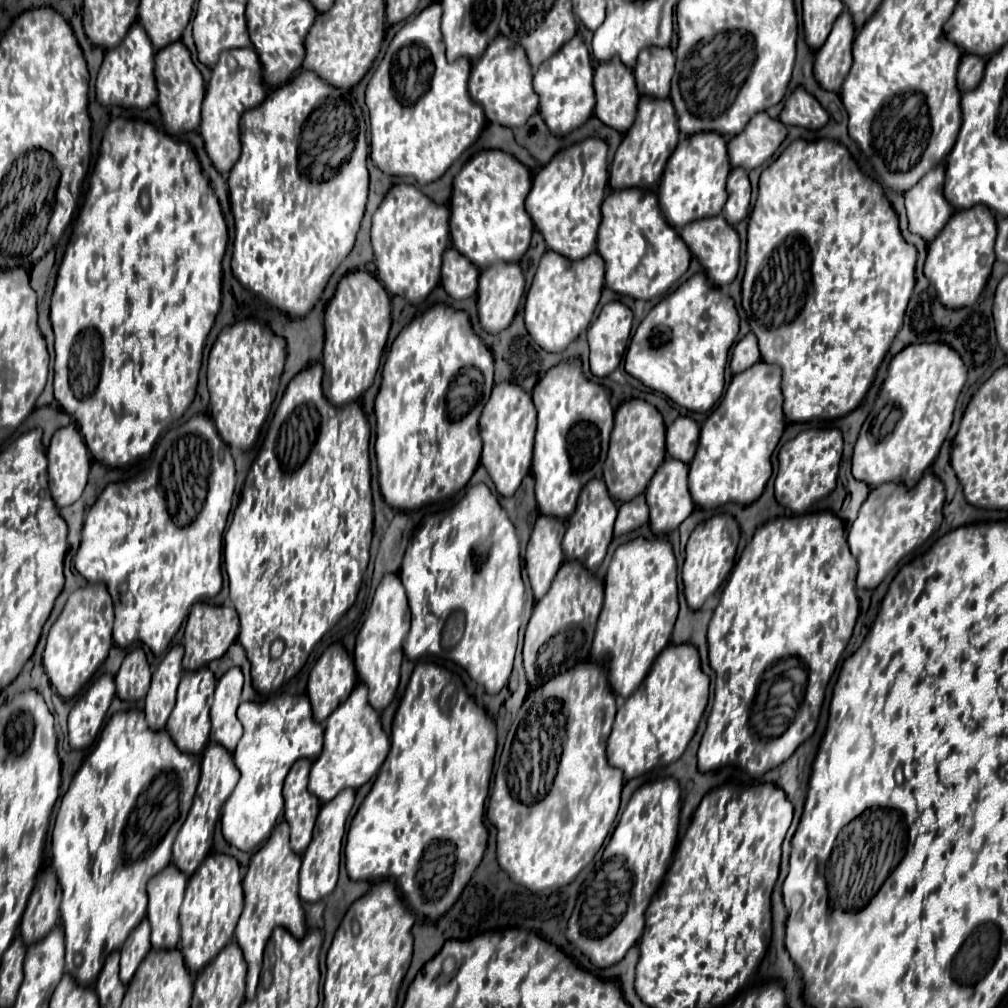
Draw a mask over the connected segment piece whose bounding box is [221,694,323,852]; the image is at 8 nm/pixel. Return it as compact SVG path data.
M279 694L267 702L241 702L237 716L243 724L243 736L233 752L233 760L241 778L221 812L221 828L229 844L251 852L269 838L283 812L281 788L291 764L297 758L315 760L319 756L323 748L323 726L313 720L307 696L291 694Z

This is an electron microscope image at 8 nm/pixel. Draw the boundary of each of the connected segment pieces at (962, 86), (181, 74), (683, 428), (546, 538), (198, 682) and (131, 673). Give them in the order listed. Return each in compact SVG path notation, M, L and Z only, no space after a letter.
M963 54L961 64L959 64L959 72L957 72L957 84L961 92L973 90L985 70L985 58L981 56L971 56L971 54Z
M179 40L173 42L165 48L161 48L155 56L155 78L157 78L157 106L163 114L163 124L169 134L179 134L179 132L189 132L201 122L201 102L205 94L205 82L201 72L191 60L191 52L187 46Z
M679 416L669 428L667 428L667 456L683 460L689 464L695 456L697 450L697 440L699 440L699 426L693 418Z
M541 514L533 526L525 552L525 570L535 600L541 600L547 594L563 562L563 550L561 550L563 532L565 532L565 522L545 514Z
M199 668L195 672L187 670L183 674L183 680L177 690L177 704L175 712L171 712L171 720L167 720L167 732L175 740L177 748L181 752L191 752L191 754L201 754L209 734L211 734L211 720L209 720L209 708L213 700L213 690L215 690L215 676L209 668Z
M135 648L125 656L115 676L117 696L121 700L139 700L147 694L149 682L151 682L151 668L147 656L141 648Z

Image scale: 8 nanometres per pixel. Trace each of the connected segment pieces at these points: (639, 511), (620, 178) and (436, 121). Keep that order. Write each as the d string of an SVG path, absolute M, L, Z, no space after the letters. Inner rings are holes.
M639 494L629 502L623 502L619 506L619 514L615 520L615 536L627 534L635 528L639 528L641 524L645 524L649 520L649 508L645 504L645 496Z
M641 96L637 118L633 126L623 134L623 142L619 144L613 164L611 164L611 188L645 188L655 190L663 168L675 150L679 142L679 128L677 128L677 114L669 98L653 98L653 96Z
M433 2L415 18L407 20L391 40L383 60L371 76L365 90L365 104L371 118L371 160L391 176L413 176L419 184L429 184L443 176L443 172L467 150L485 126L485 114L479 104L467 96L467 78L471 60L459 58L447 62L441 40L441 4Z

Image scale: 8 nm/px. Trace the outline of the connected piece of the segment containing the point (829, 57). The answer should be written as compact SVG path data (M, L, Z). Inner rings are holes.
M847 10L835 20L825 44L815 52L815 78L825 90L837 92L851 68L851 46L855 38L855 26Z

